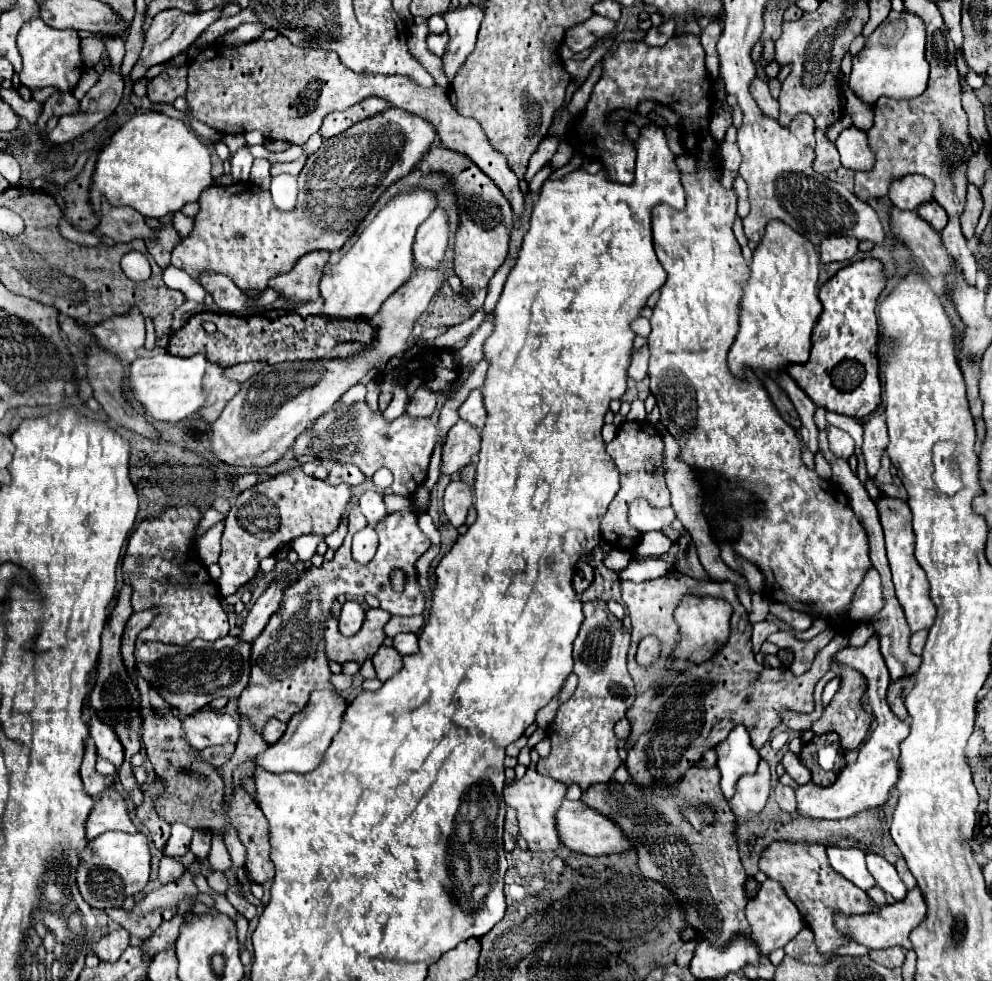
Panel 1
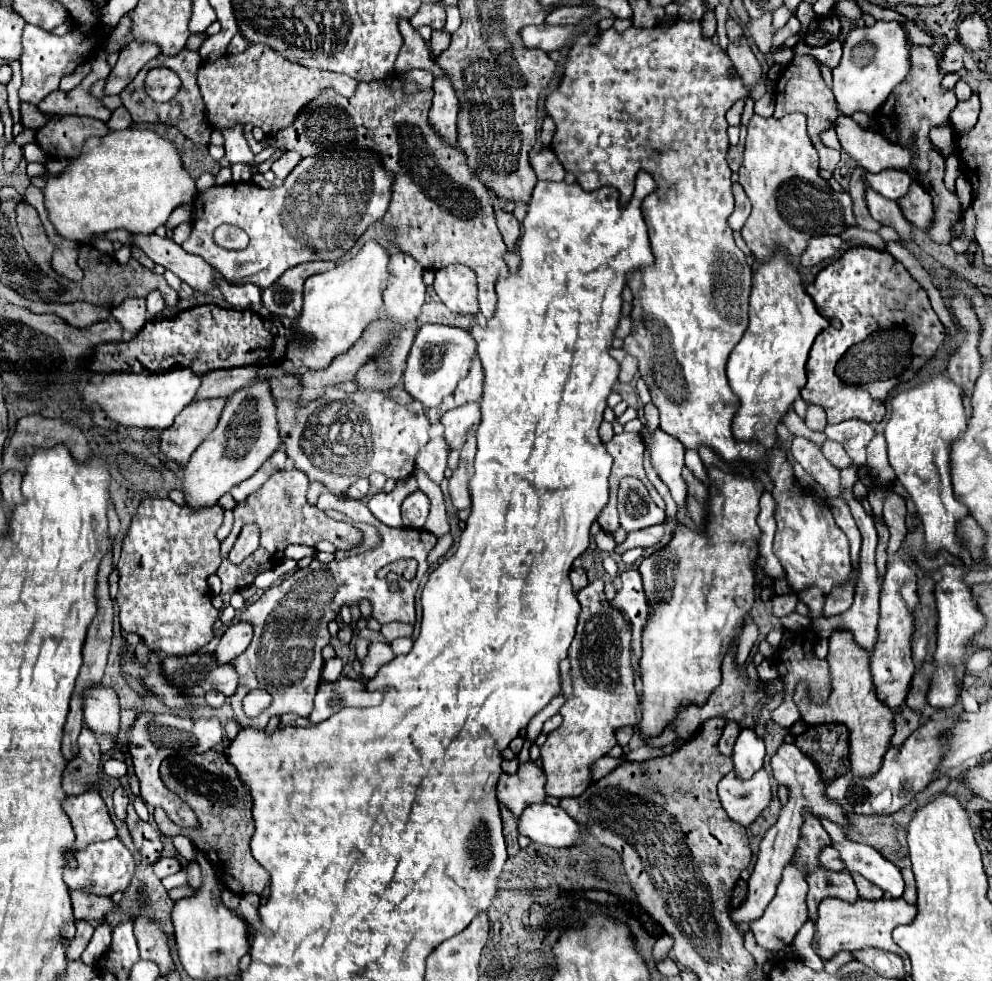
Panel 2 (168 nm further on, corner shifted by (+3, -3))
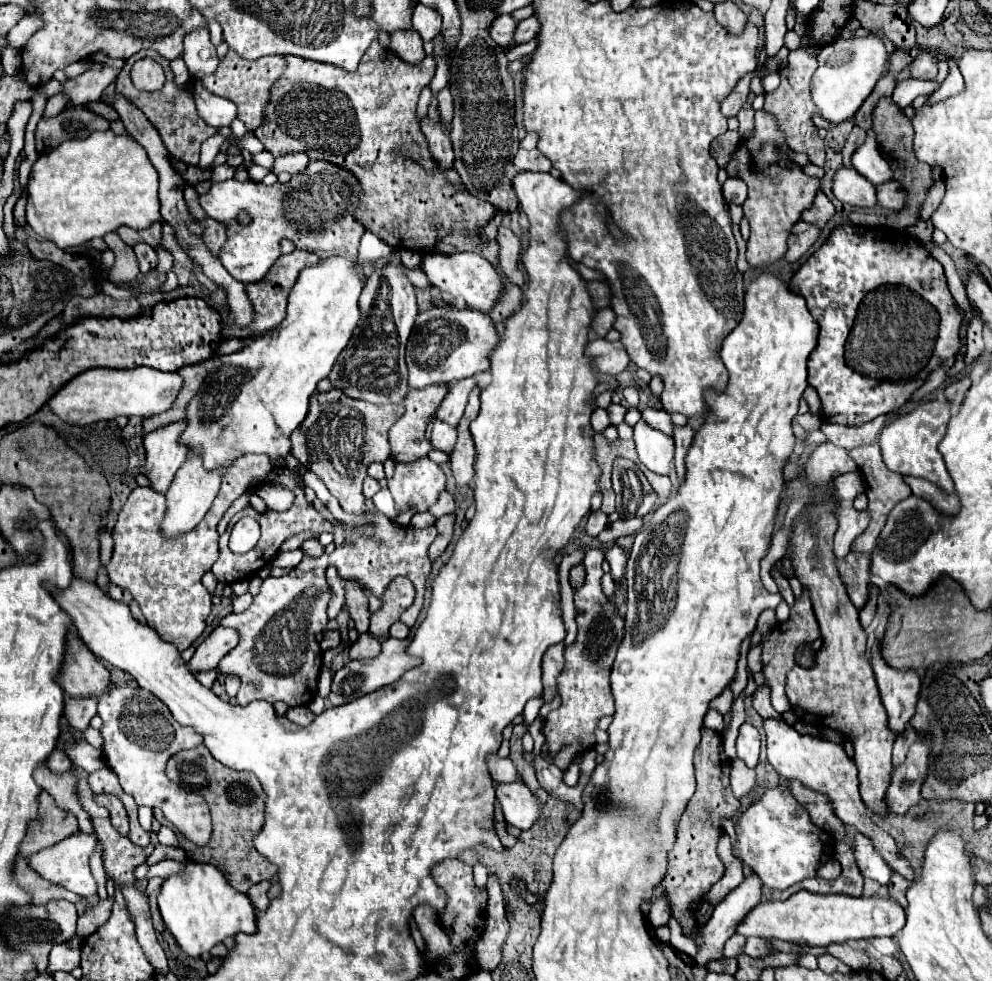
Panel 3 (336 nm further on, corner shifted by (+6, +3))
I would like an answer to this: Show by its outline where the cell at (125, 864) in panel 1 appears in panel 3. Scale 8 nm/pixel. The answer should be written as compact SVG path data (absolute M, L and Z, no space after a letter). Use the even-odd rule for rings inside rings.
M74 833L70 835L68 839L60 841L58 845L54 847L48 847L48 849L42 849L34 855L28 857L28 865L46 881L50 881L52 885L60 885L80 897L88 897L88 895L94 895L96 893L96 881L90 873L90 855L96 847L96 837L92 835L84 835L84 833Z

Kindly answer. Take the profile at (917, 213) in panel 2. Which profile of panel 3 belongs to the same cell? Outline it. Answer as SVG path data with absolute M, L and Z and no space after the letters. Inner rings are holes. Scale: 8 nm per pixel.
M886 181L886 183L878 185L876 197L878 197L878 205L882 205L890 211L898 211L906 203L906 191L902 189L902 185L898 181Z

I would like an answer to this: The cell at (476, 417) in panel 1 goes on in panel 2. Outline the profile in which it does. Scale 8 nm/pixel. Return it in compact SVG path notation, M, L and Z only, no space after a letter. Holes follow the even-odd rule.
M465 403L461 407L455 407L447 411L441 417L441 423L445 427L445 439L449 441L451 447L461 447L467 439L469 431L477 431L481 423L481 413L479 413L479 403Z

